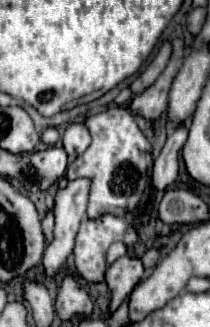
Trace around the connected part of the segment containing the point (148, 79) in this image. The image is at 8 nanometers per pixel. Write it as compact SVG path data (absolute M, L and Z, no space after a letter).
M164 43L162 49L158 51L158 55L154 57L154 61L146 67L146 71L142 71L142 73L130 83L130 91L132 91L134 95L140 95L142 91L146 91L146 89L158 79L158 75L164 71L164 67L166 67L166 63L168 63L168 59L170 59L170 53L172 53L170 43Z

